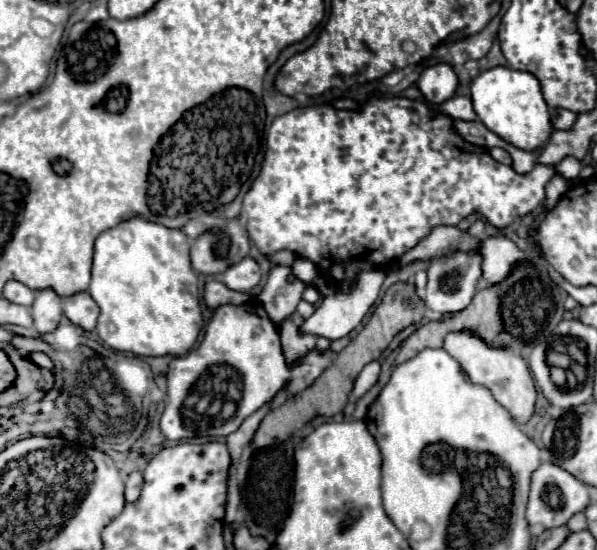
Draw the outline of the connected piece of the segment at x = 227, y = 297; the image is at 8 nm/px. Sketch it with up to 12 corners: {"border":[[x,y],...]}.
{"border":[[208,281],[204,303],[220,305],[244,305],[248,293],[232,291],[222,281]]}

